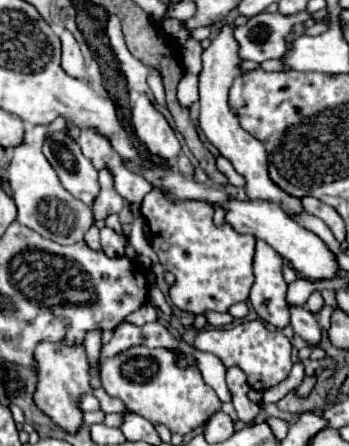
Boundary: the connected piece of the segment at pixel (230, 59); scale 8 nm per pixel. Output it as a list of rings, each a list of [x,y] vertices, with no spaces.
[[[225,25],[221,33],[213,39],[213,43],[203,51],[203,71],[199,73],[199,105],[201,105],[201,119],[199,125],[205,133],[205,137],[219,149],[219,153],[231,161],[237,173],[241,173],[247,181],[247,197],[249,199],[269,199],[279,203],[289,215],[297,215],[303,211],[301,201],[287,195],[285,191],[279,191],[275,183],[271,183],[267,175],[267,155],[263,151],[263,145],[257,139],[251,139],[247,131],[239,127],[239,119],[235,119],[235,113],[231,111],[227,103],[227,91],[235,79],[235,75],[241,75],[243,71],[239,69],[239,55],[235,55],[235,39],[231,39],[231,27]]]

